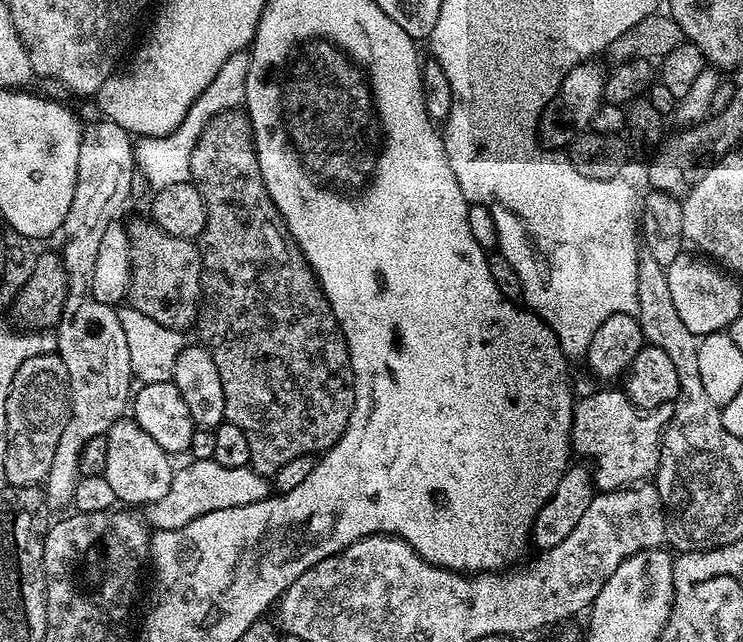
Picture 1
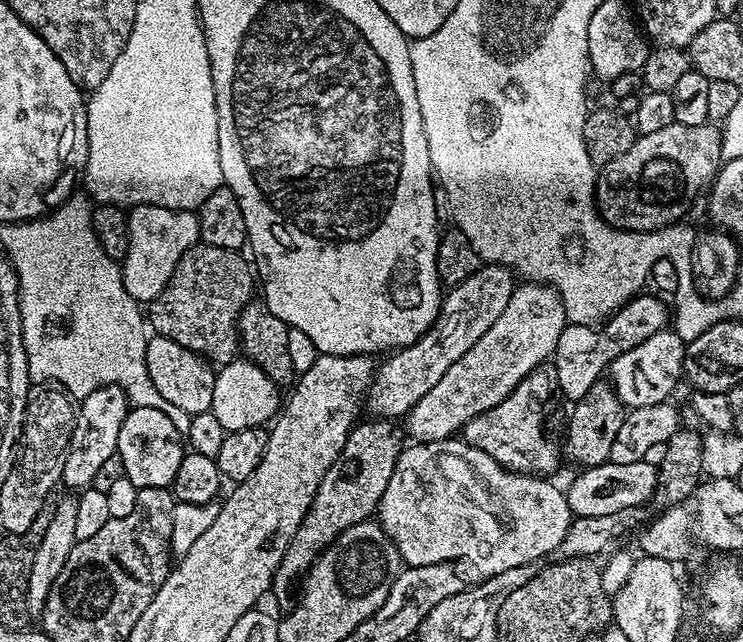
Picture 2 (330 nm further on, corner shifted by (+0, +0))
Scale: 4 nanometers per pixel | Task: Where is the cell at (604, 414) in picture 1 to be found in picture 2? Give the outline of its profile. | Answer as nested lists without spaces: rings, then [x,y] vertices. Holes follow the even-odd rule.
[[[535,370],[518,382],[513,392],[500,404],[466,422],[462,439],[478,450],[486,450],[490,458],[509,470],[523,470],[528,474],[552,474],[560,464],[560,456],[544,437],[544,403],[554,393],[554,380],[544,370]]]

